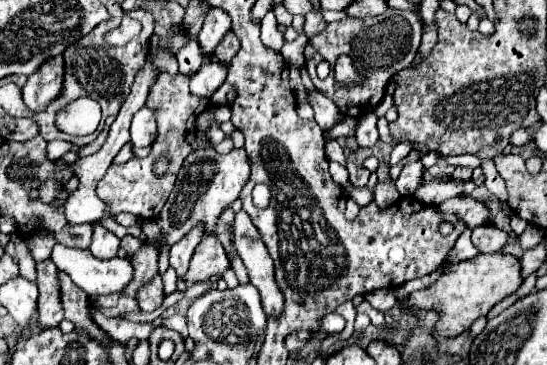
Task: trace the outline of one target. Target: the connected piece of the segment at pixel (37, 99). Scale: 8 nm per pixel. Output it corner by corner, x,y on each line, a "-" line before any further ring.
50,58
38,74
28,76
26,86
22,88
24,104
32,112
44,112
48,102
56,100
64,88
64,58

